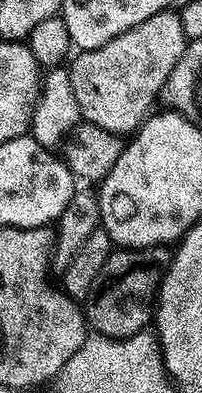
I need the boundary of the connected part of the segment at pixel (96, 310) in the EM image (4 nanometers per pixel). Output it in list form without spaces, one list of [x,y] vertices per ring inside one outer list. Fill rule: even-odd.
[[[167,246],[112,251],[105,266],[101,266],[101,274],[97,274],[97,282],[93,282],[93,290],[85,301],[88,325],[98,335],[108,336],[111,340],[123,340],[144,331],[152,323],[159,284],[171,265],[172,255],[172,249]]]

